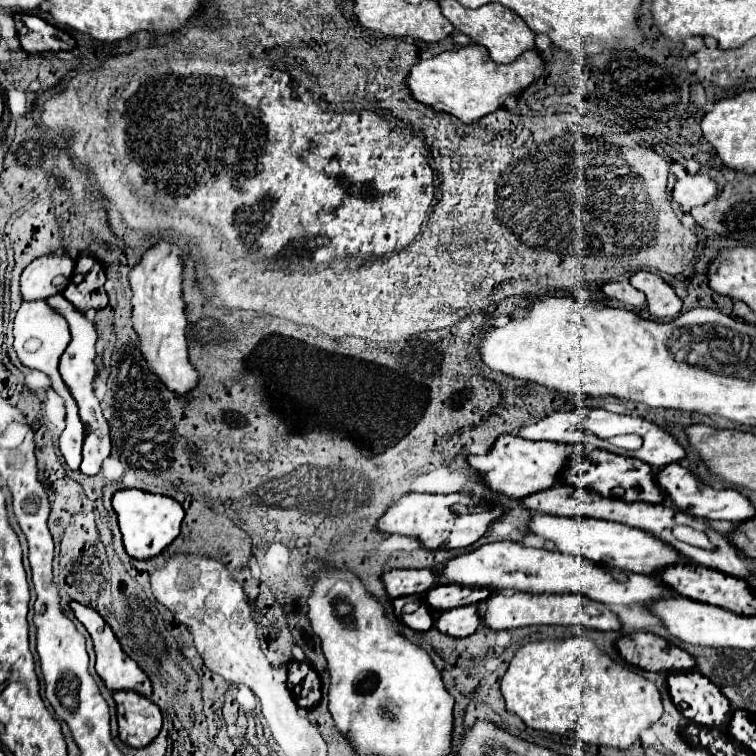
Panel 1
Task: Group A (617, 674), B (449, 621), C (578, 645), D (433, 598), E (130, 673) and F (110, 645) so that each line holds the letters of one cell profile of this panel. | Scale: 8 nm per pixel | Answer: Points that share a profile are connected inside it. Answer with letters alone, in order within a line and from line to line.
A C
B
D
E F

